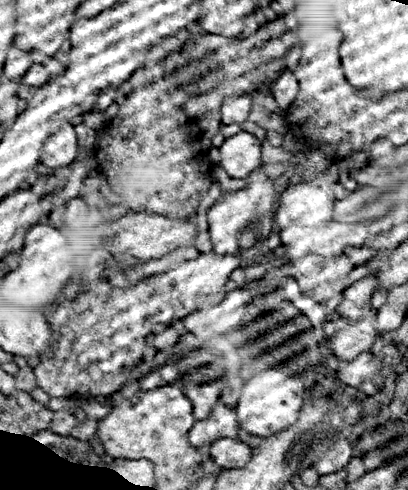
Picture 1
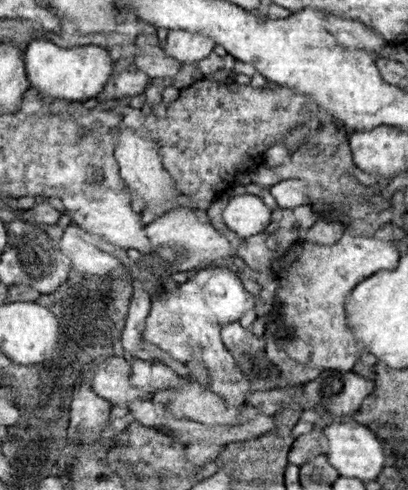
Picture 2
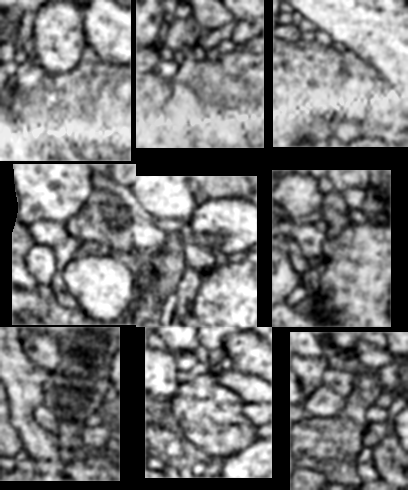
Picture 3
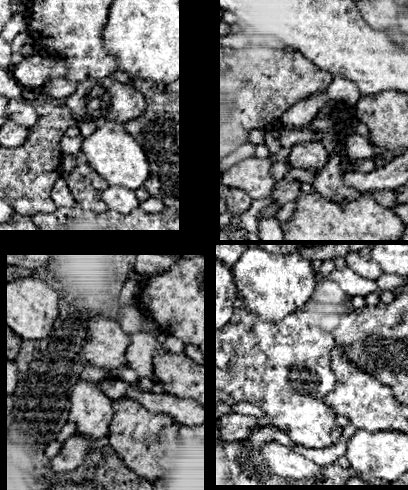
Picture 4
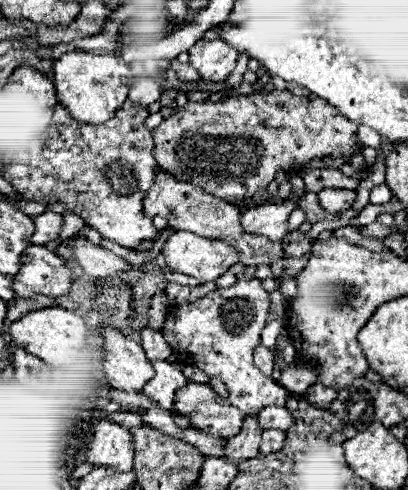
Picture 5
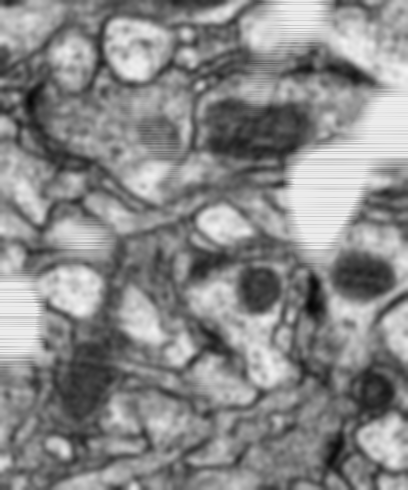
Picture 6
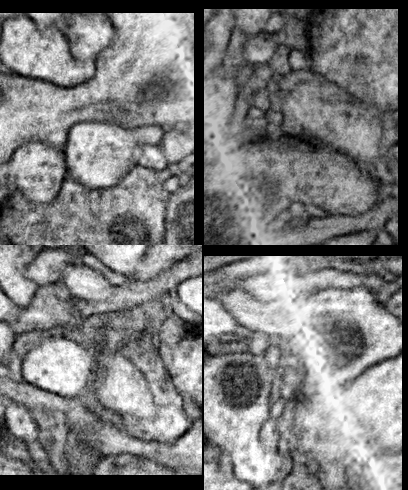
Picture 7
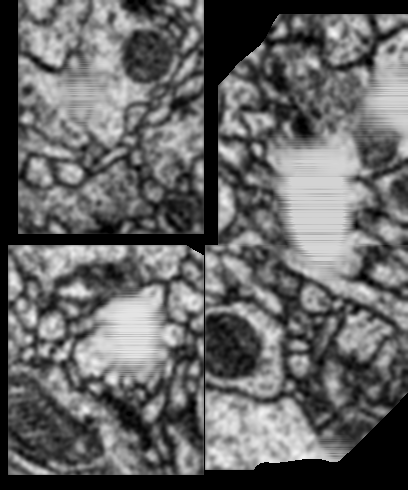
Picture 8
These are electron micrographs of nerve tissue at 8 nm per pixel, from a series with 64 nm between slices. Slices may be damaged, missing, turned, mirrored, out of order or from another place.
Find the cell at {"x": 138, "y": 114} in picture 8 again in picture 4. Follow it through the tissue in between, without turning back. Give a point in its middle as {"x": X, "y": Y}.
{"x": 1, "y": 50}

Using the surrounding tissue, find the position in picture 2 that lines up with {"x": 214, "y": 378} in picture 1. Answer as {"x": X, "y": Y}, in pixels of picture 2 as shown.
{"x": 29, "y": 272}

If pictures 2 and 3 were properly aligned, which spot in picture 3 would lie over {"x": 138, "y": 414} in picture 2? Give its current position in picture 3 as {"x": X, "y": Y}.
{"x": 206, "y": 367}

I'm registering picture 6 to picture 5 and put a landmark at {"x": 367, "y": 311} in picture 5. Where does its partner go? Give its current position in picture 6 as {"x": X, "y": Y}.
{"x": 392, "y": 296}

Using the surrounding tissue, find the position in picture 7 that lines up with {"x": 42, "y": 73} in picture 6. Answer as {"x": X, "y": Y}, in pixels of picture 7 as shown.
{"x": 10, "y": 182}

